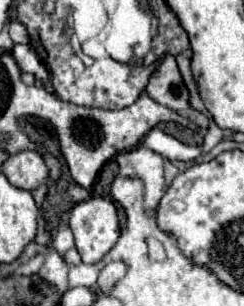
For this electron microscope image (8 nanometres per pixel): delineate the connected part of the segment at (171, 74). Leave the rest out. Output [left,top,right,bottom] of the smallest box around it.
[145,56,209,128]

